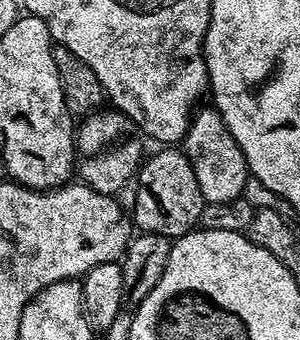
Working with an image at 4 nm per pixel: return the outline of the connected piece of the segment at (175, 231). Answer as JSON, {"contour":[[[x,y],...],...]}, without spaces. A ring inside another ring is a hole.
{"contour":[[[163,147],[158,151],[160,153],[153,154],[151,158],[148,156],[140,164],[135,181],[137,203],[133,221],[144,233],[156,233],[170,239],[183,237],[199,225],[205,204],[201,187],[197,187],[197,175],[193,175],[189,159],[178,148]]]}

